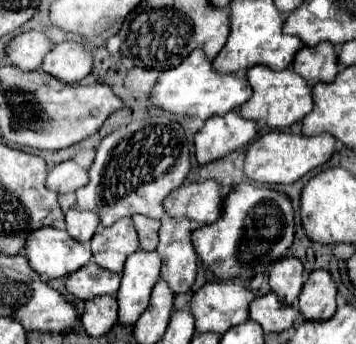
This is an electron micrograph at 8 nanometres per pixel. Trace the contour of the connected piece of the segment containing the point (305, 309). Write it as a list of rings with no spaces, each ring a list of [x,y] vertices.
[[[317,269],[309,273],[299,295],[299,311],[309,321],[323,321],[333,317],[337,309],[337,285],[329,271]]]

